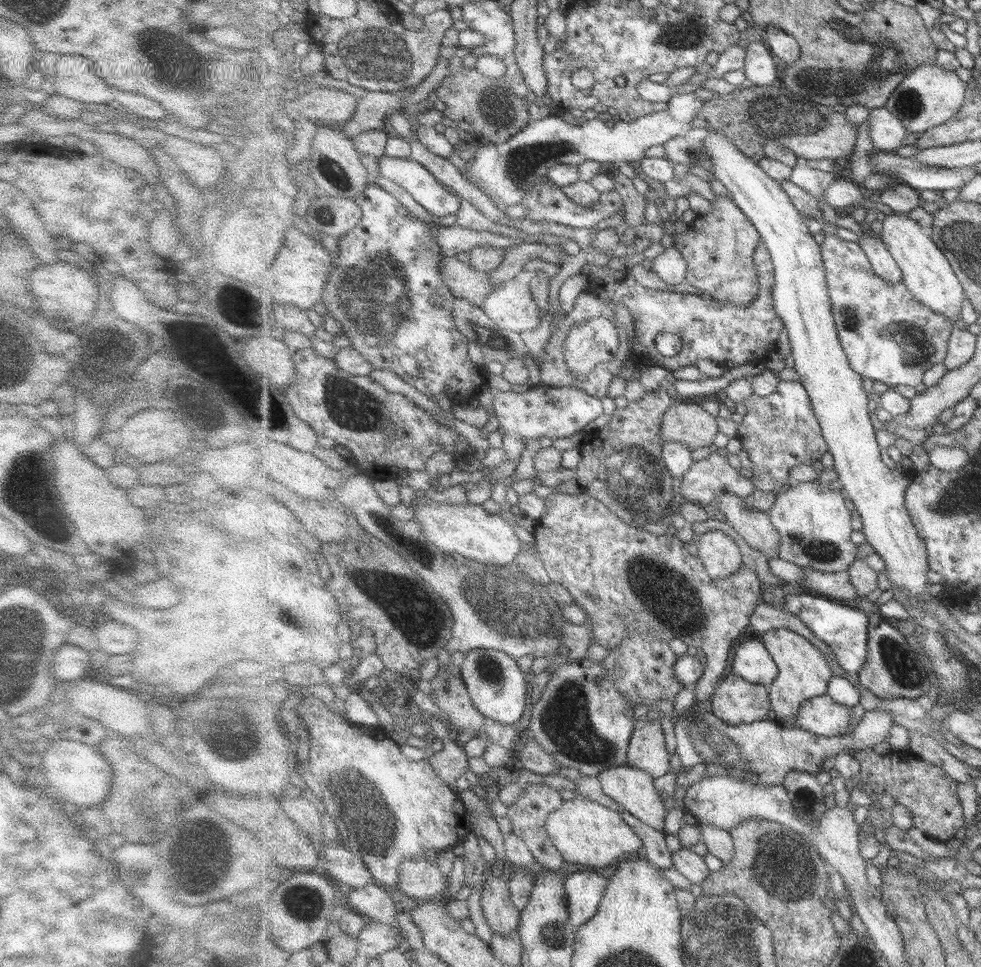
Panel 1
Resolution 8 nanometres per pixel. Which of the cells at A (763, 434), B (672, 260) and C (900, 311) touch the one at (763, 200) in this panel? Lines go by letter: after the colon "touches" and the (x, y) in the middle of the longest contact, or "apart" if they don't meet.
A: touches (815, 414)
B: apart
C: touches (834, 317)

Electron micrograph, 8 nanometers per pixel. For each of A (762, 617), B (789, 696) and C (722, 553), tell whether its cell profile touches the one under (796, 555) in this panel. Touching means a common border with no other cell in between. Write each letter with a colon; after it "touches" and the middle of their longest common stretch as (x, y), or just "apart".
A: apart
B: apart
C: apart

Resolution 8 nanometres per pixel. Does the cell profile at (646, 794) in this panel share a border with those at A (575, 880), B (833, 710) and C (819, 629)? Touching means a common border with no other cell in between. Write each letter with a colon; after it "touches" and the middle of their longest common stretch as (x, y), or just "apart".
A: apart
B: apart
C: apart

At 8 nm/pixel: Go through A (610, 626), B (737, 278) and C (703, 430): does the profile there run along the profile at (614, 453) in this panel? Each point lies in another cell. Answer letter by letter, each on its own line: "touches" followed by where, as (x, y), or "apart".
A: touches (610, 509)
B: apart
C: touches (661, 423)

